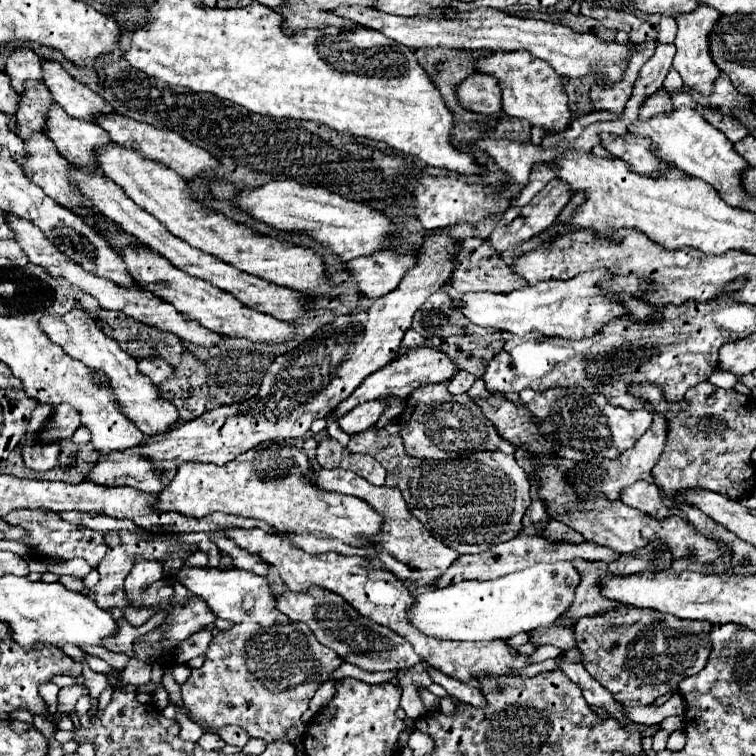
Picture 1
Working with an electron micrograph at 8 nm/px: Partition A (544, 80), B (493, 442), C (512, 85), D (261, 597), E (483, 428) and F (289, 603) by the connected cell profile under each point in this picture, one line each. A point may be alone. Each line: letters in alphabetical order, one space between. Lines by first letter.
A C
B E
D
F

